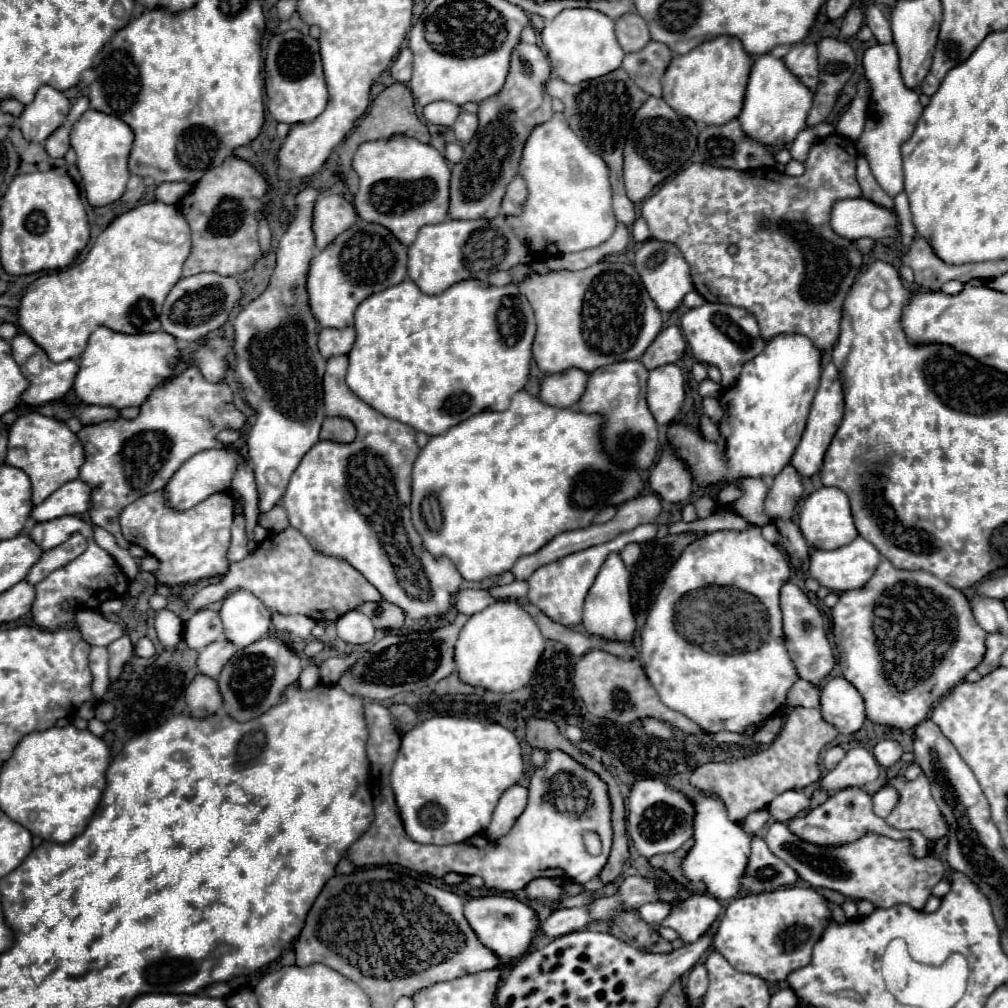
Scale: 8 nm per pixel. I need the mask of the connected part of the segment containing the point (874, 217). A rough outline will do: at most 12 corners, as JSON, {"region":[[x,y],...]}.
{"region":[[869,199],[835,203],[831,227],[851,241],[899,231],[899,217]]}

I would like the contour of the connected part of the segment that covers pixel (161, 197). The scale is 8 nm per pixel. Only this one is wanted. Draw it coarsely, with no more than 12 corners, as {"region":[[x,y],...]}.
{"region":[[189,181],[161,183],[155,199],[179,203],[191,189]]}

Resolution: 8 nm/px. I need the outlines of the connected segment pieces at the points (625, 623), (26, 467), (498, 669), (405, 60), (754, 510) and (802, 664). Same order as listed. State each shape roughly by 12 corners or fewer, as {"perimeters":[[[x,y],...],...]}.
{"perimeters":[[[611,553],[595,577],[583,627],[633,639],[629,573]],[[23,413],[5,463],[25,471],[33,505],[79,479],[85,453],[65,421]],[[521,603],[469,617],[459,677],[495,693],[523,689],[545,651]],[[401,49],[391,67],[393,79],[407,83],[411,79],[413,53]],[[741,477],[743,495],[733,501],[737,515],[759,526],[767,495],[767,481]],[[781,589],[785,645],[799,679],[835,667],[825,617],[807,593]]]}

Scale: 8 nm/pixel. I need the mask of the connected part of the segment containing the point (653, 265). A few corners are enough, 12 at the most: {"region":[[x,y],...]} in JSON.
{"region":[[645,241],[635,269],[661,311],[693,291],[675,243]]}

